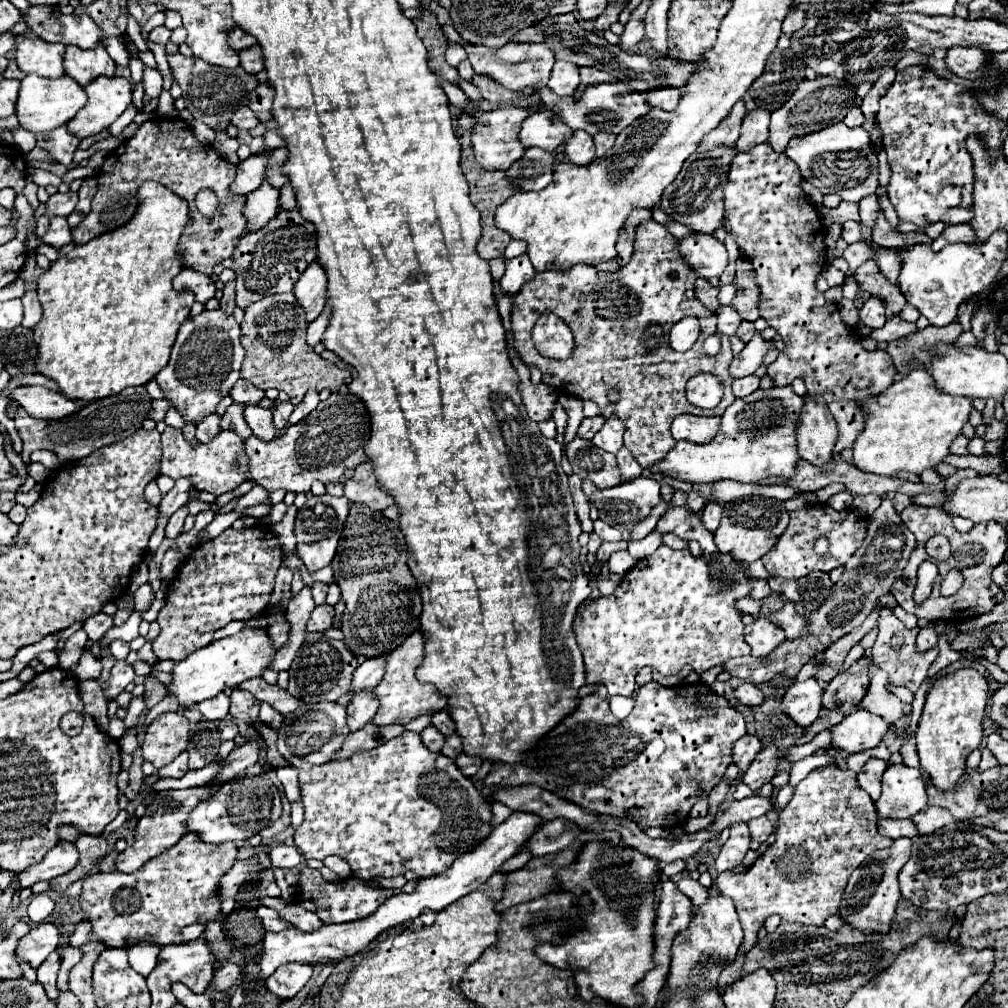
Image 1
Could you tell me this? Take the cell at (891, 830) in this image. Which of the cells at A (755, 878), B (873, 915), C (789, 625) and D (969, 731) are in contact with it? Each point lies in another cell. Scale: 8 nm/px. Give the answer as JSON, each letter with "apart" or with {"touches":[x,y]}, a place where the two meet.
{"A":{"touches":[880,833]},"B":{"touches":[903,836]},"C":"apart","D":"apart"}

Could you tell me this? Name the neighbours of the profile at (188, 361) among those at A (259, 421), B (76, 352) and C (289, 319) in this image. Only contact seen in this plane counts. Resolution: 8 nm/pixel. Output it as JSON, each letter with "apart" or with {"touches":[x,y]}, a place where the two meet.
{"A":"apart","B":{"touches":[171,349]},"C":{"touches":[243,349]}}

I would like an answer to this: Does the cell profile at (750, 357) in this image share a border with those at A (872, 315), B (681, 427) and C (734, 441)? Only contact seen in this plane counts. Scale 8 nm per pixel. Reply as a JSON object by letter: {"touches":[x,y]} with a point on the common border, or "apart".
{"A":"apart","B":"apart","C":"apart"}

